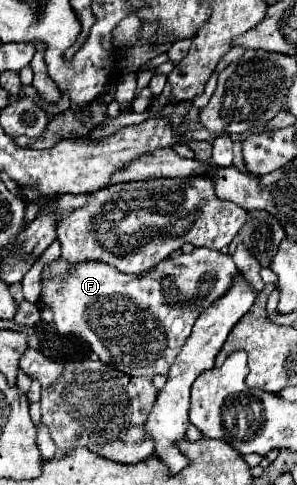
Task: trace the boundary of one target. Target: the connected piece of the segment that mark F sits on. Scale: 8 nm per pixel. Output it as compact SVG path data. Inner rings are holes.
M203 246L195 248L191 254L167 258L143 274L123 274L105 262L69 264L63 258L49 262L45 270L49 270L51 276L41 278L41 306L51 310L57 332L63 336L83 338L101 362L121 370L123 374L149 378L155 374L167 374L175 352L179 352L179 344L183 344L183 340L189 336L197 316L215 300L225 296L239 278L239 270L229 254Z

